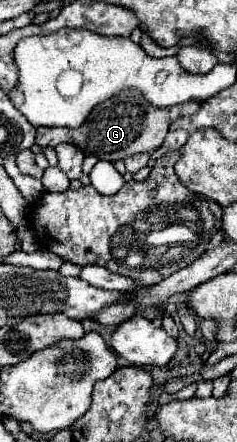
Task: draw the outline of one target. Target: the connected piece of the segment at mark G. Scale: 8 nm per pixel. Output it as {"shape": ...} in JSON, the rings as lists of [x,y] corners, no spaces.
{"shape":[[[120,92],[120,96],[114,96],[114,98],[106,100],[104,104],[100,104],[98,108],[94,108],[94,112],[88,116],[88,120],[76,130],[38,128],[36,144],[52,146],[52,148],[56,148],[58,144],[74,144],[86,156],[96,154],[98,160],[116,162],[116,160],[124,160],[134,154],[154,152],[166,138],[166,132],[174,120],[192,116],[198,110],[200,110],[198,102],[190,102],[190,104],[182,104],[182,106],[178,104],[174,108],[154,108],[154,106],[146,104],[146,100],[142,100],[142,96],[138,96],[138,92]]]}

